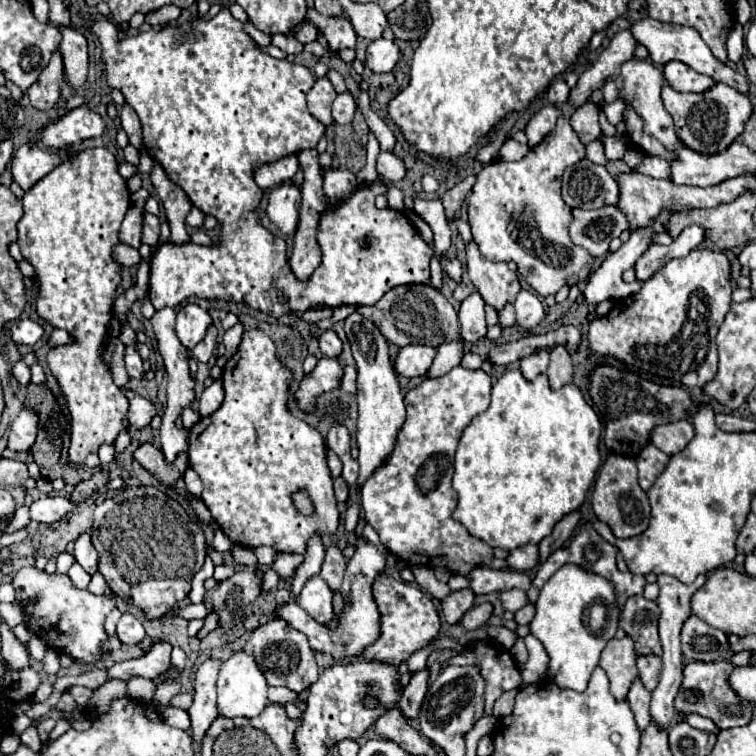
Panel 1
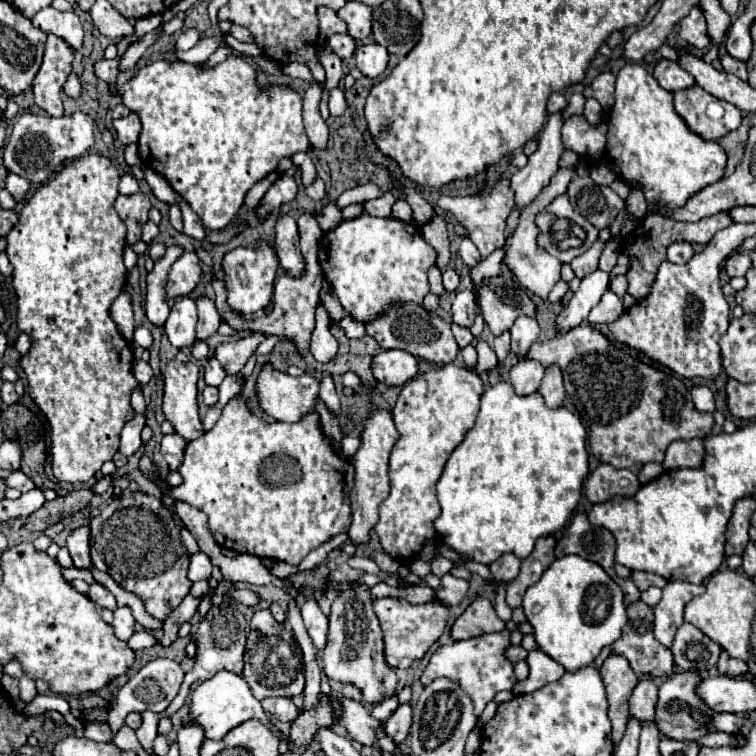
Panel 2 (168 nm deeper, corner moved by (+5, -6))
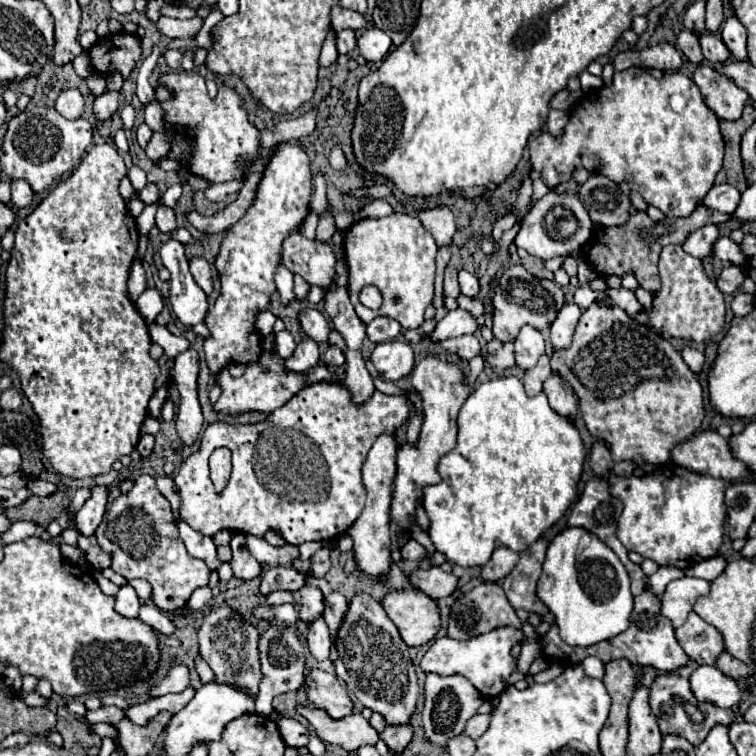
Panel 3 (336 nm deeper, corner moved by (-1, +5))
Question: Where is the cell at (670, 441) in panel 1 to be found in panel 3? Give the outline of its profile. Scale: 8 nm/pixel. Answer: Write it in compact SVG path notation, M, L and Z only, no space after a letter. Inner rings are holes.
M702 432L672 450L672 460L692 472L728 482L752 478L746 464L732 456L730 444L718 432Z

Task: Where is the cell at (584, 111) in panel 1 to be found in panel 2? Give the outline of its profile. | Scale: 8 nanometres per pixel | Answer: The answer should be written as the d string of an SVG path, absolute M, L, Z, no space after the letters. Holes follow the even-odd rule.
M628 63L626 67L620 69L616 77L616 103L608 111L606 121L598 127L592 127L582 115L572 115L570 127L568 127L568 119L564 121L562 141L566 149L576 151L590 165L606 165L622 181L644 183L644 197L648 205L664 203L668 207L682 207L694 193L698 193L710 183L720 181L726 169L724 149L716 141L704 141L698 135L694 135L686 127L686 123L676 115L672 107L672 93L664 91L654 79L654 75L636 63Z

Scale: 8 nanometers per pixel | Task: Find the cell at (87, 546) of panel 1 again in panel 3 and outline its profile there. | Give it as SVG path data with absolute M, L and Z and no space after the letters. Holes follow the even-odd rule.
M94 486L90 490L90 498L76 514L76 530L80 530L84 536L92 536L98 524L102 522L102 516L106 512L106 502L108 502L108 486Z

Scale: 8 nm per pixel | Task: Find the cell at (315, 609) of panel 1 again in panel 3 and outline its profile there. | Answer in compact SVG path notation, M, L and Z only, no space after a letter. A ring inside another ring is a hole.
M318 618L310 630L308 630L308 636L306 636L306 646L310 650L310 654L316 658L316 660L326 660L328 654L330 654L330 634L328 634L328 626L324 622L324 618Z

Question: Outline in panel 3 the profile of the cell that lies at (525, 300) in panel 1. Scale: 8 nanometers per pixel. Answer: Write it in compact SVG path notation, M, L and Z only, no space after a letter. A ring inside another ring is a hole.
M524 326L518 338L514 340L514 348L516 348L516 366L522 370L530 370L544 354L544 338L536 328Z

